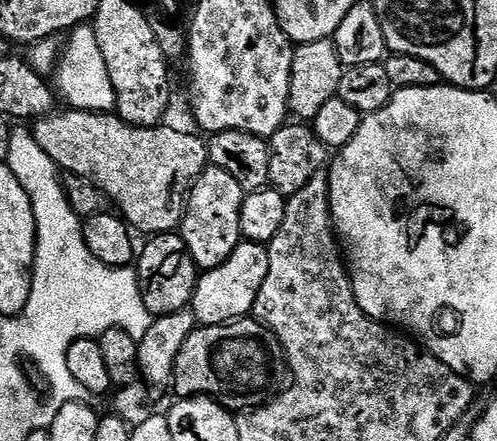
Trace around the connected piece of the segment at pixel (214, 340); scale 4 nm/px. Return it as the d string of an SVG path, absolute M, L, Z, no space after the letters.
M244 317L216 327L196 326L177 353L173 391L179 399L206 397L232 413L246 413L280 394L283 375L285 383L285 360L278 339L258 319Z

